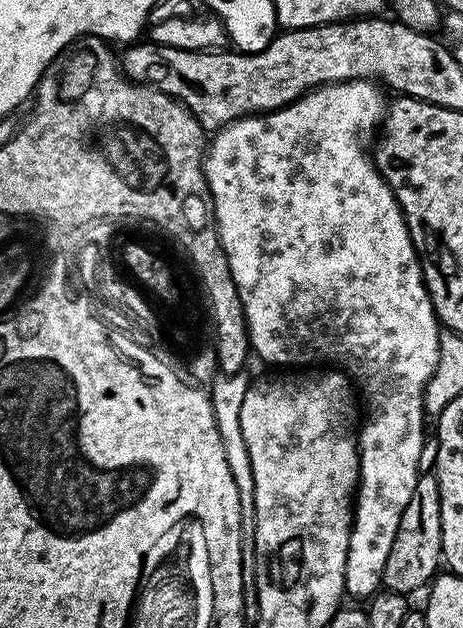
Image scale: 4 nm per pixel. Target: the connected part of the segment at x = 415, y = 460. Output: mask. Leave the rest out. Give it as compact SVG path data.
M346 80L340 84L325 84L321 88L314 88L313 91L305 93L301 99L294 100L284 108L278 108L276 112L244 116L243 119L234 120L232 124L218 129L212 135L215 136L212 140L210 137L203 158L203 173L207 179L207 188L211 192L211 207L215 213L219 241L225 250L225 258L229 262L229 270L233 274L233 282L237 286L237 294L241 298L241 306L247 319L250 351L254 355L256 352L267 364L280 364L283 370L303 370L308 366L334 366L338 371L350 376L354 387L362 393L361 400L365 405L365 411L362 413L361 423L357 429L359 487L357 499L353 504L351 537L345 558L345 592L348 597L364 596L364 598L370 598L380 591L385 574L385 561L389 559L393 538L397 538L397 526L401 526L401 514L405 514L405 506L409 506L409 498L413 495L421 475L419 459L423 456L423 420L425 421L423 391L429 378L433 378L433 370L437 370L441 331L441 325L433 310L433 302L423 281L419 256L415 253L415 247L409 238L409 230L401 206L383 175L376 170L374 159L369 155L369 145L376 135L375 127L378 124L380 127L385 116L382 91L384 92L384 89L378 83L369 80Z

